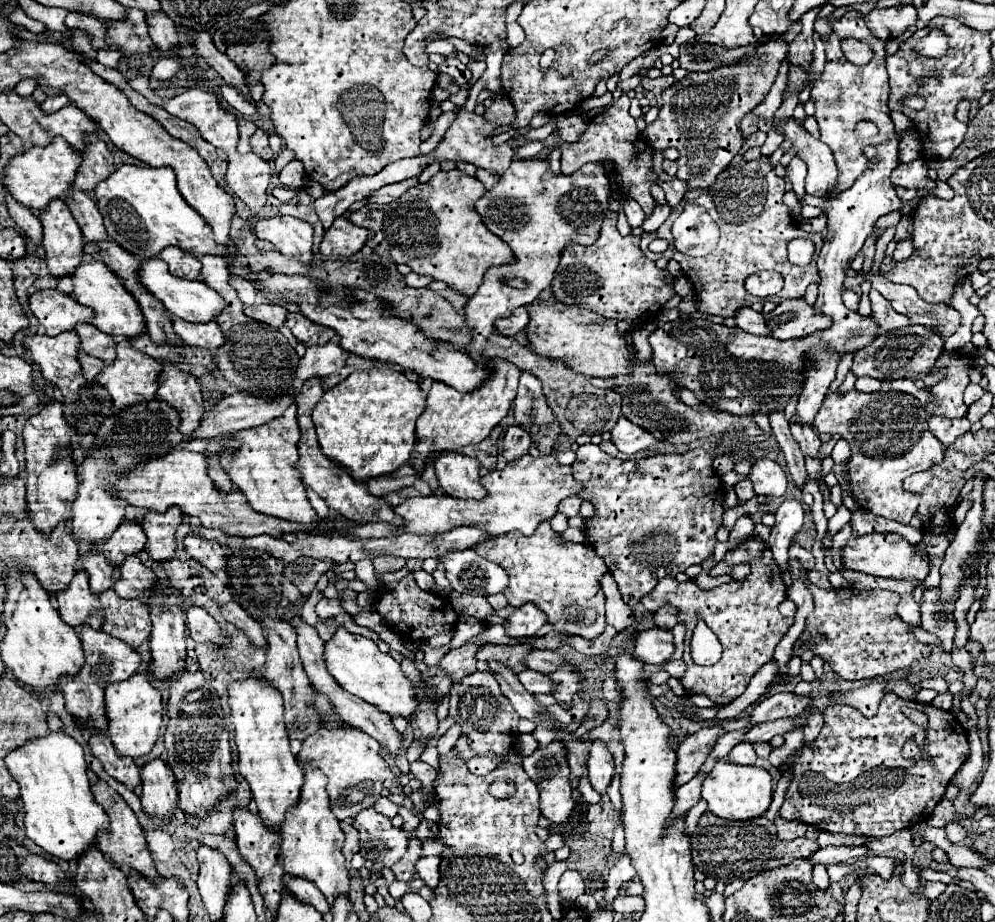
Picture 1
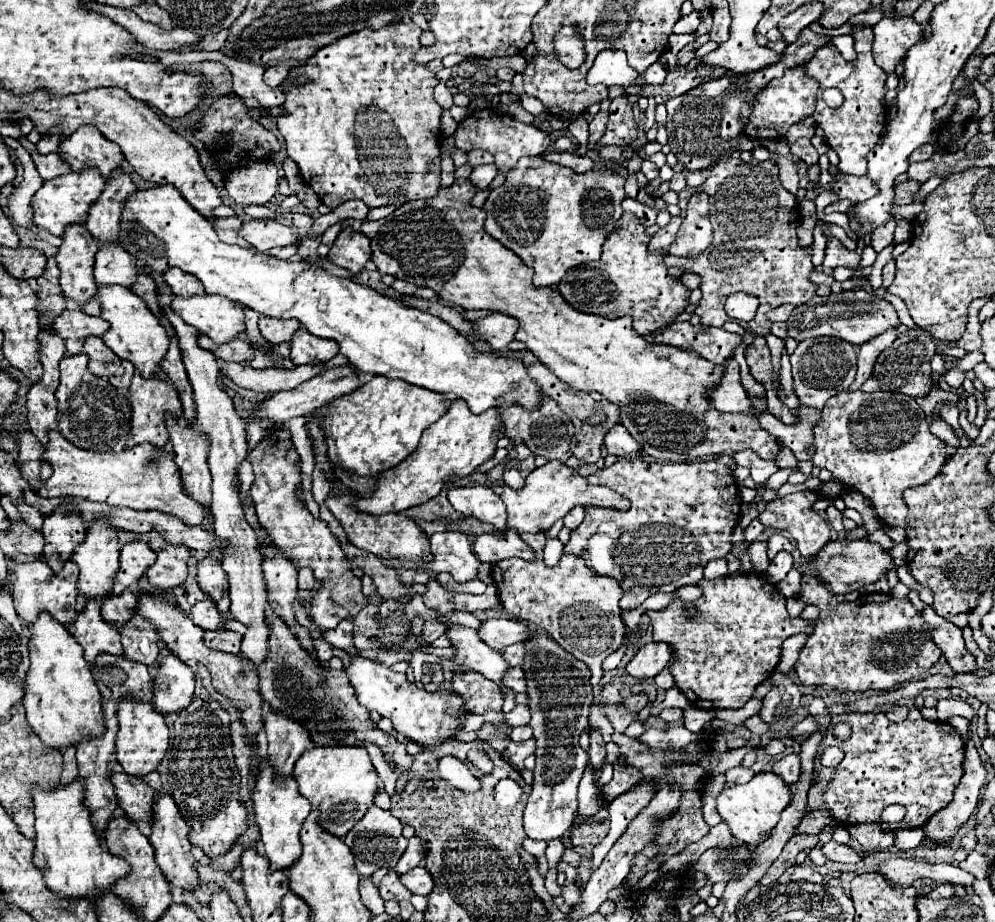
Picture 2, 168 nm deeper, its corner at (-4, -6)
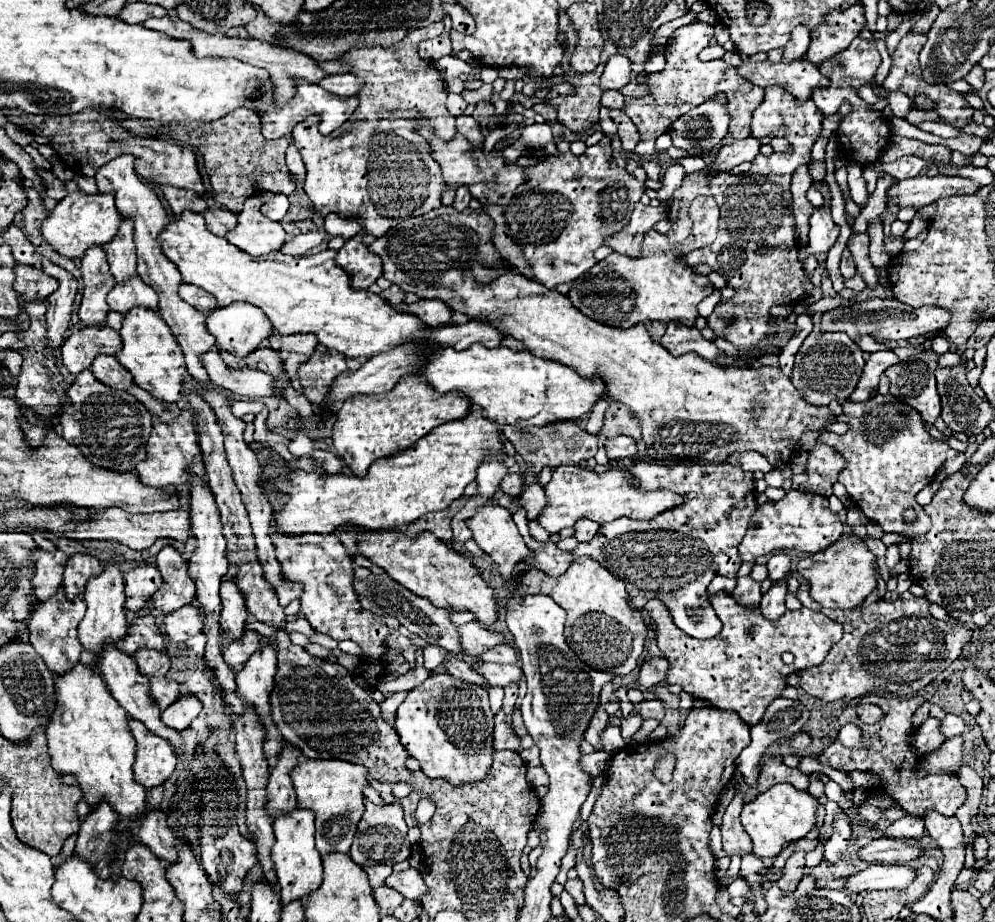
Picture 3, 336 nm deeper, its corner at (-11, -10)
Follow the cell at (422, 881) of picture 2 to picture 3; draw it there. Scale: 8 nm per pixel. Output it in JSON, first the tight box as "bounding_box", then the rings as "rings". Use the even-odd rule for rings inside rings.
{"bounding_box":[384,869,426,901],"rings":[[[406,869],[406,871],[400,871],[400,873],[392,873],[384,881],[384,885],[396,889],[400,895],[404,895],[406,899],[414,899],[414,901],[418,901],[426,893],[424,879],[416,869]]]}

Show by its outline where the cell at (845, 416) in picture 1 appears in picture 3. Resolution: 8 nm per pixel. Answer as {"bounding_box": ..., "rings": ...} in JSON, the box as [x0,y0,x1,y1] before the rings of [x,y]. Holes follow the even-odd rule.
{"bounding_box":[818,395,958,537],"rings":[[[874,395],[866,403],[846,401],[842,409],[850,417],[850,429],[840,437],[824,437],[824,431],[818,435],[820,443],[834,447],[848,461],[848,467],[838,481],[846,487],[862,513],[870,521],[876,521],[884,533],[898,533],[904,537],[928,533],[930,517],[916,503],[916,495],[932,483],[934,473],[944,461],[956,457],[958,451],[948,447],[948,443],[930,437],[922,417],[910,405],[900,403],[894,395]],[[906,509],[916,511],[918,521],[914,525],[902,521]]]}

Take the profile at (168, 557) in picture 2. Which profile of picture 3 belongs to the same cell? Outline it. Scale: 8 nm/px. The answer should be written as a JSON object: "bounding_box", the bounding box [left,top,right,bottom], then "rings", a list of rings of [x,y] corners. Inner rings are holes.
{"bounding_box":[152,547,196,615],"rings":[[[164,547],[156,555],[156,567],[164,581],[164,585],[152,595],[152,603],[158,611],[168,615],[196,599],[196,585],[188,575],[188,561],[174,547]]]}

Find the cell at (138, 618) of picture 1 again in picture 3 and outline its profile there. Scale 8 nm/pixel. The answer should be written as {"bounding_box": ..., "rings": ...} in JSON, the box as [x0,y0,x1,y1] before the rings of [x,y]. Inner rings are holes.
{"bounding_box":[134,651,170,677],"rings":[[[138,651],[134,655],[136,667],[146,677],[164,677],[170,669],[170,659],[166,651]]]}

